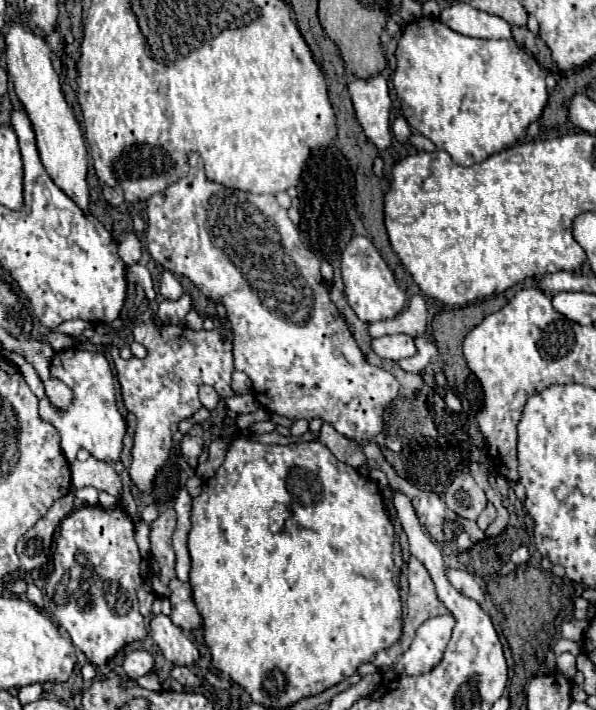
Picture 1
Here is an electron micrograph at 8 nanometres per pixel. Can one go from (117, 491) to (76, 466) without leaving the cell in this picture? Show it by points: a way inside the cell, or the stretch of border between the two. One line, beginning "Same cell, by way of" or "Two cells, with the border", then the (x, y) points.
Same cell, by way of (107, 480)

